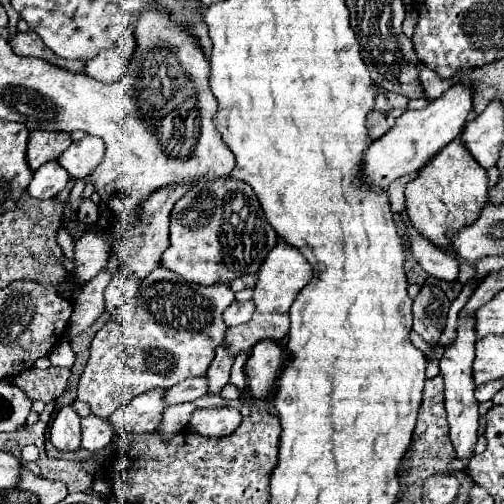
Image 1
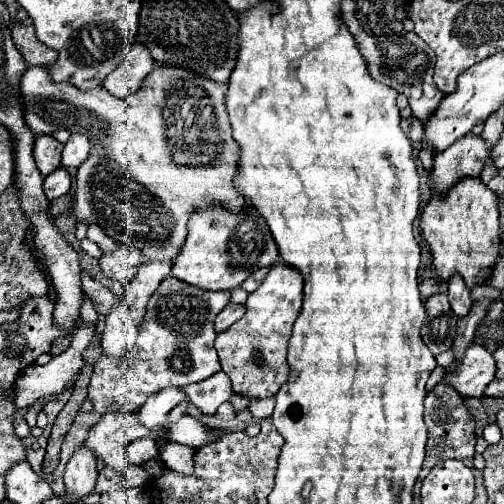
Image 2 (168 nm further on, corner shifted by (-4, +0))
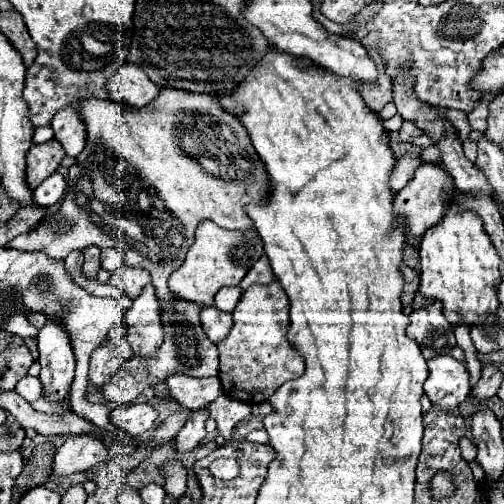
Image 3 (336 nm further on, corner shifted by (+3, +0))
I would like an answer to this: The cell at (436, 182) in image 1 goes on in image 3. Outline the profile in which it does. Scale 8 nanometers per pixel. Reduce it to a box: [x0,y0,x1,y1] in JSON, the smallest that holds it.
[420,205,502,325]

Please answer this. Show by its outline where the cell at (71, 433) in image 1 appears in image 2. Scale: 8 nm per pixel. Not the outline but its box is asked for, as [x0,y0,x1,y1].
[65,443,97,503]

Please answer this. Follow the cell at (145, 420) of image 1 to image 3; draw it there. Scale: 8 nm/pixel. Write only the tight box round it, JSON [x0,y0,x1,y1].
[50,435,108,477]

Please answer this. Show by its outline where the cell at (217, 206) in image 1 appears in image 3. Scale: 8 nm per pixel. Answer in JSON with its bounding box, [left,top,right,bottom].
[168,221,264,305]

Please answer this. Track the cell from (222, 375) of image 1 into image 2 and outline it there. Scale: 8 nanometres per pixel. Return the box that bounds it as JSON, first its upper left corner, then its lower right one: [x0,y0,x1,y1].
[185,371,235,413]

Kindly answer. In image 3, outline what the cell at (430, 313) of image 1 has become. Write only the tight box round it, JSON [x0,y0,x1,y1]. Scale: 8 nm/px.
[406,301,456,359]

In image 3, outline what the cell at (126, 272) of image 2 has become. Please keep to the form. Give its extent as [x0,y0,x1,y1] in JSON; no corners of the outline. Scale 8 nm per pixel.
[110,265,152,299]

